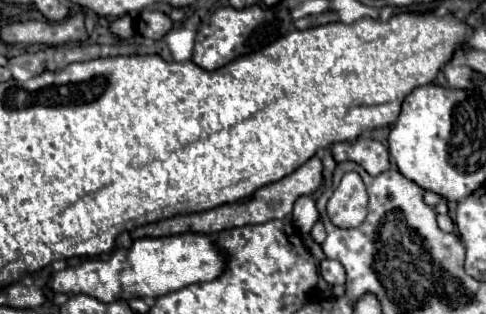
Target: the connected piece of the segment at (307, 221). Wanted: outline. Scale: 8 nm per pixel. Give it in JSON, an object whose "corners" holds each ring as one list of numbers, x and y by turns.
{"corners":[[309,196,297,198,297,202,293,206,293,224,297,226,297,230,303,234,309,234,309,230,317,222,317,218,319,218,319,214,317,214,313,198,309,198]]}

